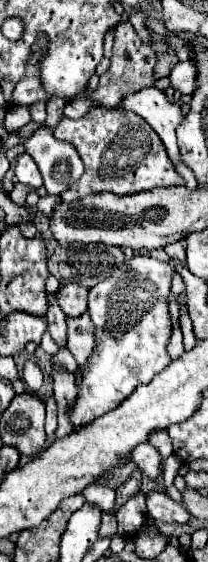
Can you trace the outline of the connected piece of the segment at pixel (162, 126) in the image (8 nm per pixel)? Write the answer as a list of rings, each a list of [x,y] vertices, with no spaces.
[[[148,87],[130,95],[130,99],[124,99],[122,107],[140,115],[158,133],[172,163],[182,163],[180,149],[176,143],[176,127],[184,119],[180,105],[170,103],[160,89]]]

